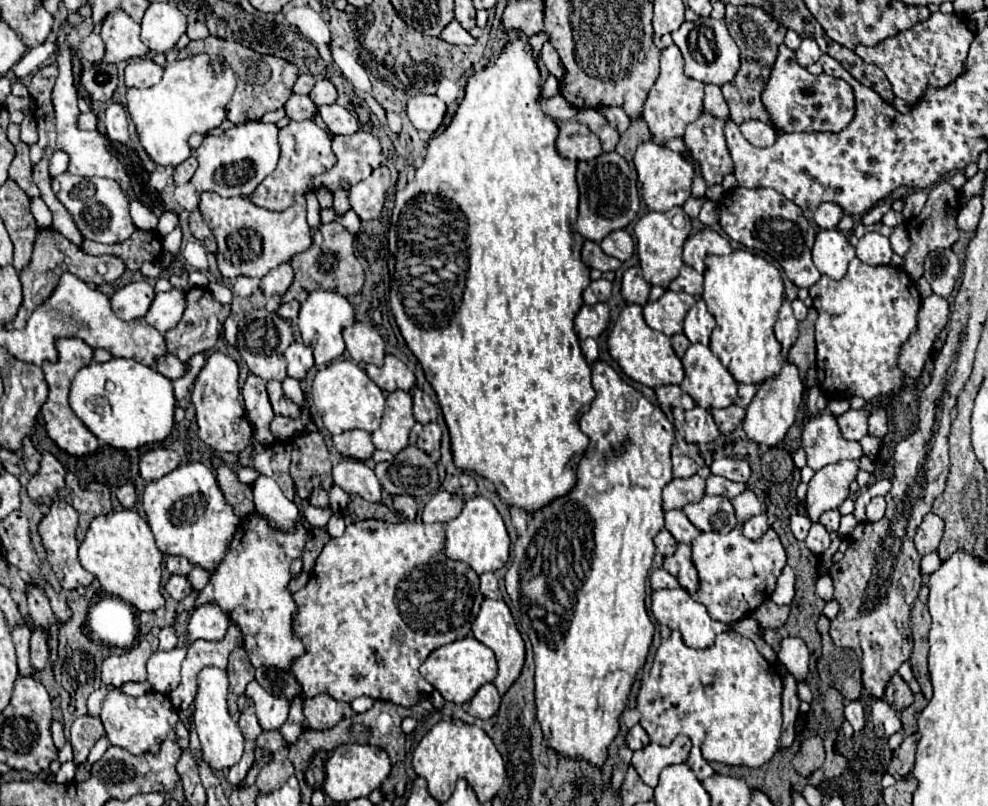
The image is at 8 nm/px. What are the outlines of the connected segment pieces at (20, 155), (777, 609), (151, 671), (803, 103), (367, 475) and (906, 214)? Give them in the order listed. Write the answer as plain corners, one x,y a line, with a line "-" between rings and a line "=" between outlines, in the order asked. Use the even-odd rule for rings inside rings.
19,142
15,146
17,154
9,166
9,178
13,182
19,184
19,188
29,196
29,198
37,198
39,196
39,188
35,186
33,178
31,178
31,162
29,162
29,146
25,146
23,142
=
767,598
753,614
761,628
781,628
789,616
789,606
777,606
771,598
=
187,644
173,648
171,652
155,652
147,662
147,682
155,692
169,694
179,684
181,662
185,658
=
785,44
779,48
779,56
761,100
771,114
775,130
783,132
841,132
855,116
853,88
835,76
809,74
803,66
797,64
795,52
=
345,458
333,468
335,484
347,494
359,494
369,502
381,500
381,484
371,468
367,468
361,460
=
921,190
911,192
911,194
905,198
905,208
903,208
903,212
901,212
903,218
909,220
911,216
917,216
917,214
923,210
925,200
927,200
927,194
925,194
925,192
921,192

